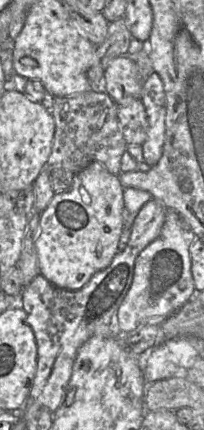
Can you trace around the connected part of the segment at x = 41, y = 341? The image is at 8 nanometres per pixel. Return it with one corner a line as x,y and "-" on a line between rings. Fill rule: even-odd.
152,198
150,201
148,201
143,207
140,209
138,214
136,215
135,219
133,220
133,224
131,226
131,235
128,240
128,243
125,247
125,249
122,252
117,253
111,264
106,267
105,269
95,273
91,279
88,281
87,284
85,284
82,288
78,290
68,290
68,289
62,289
59,287
54,286
51,282
49,282
43,275
40,273
29,283
28,286
23,288
22,290
22,302
23,302
23,308
24,311
27,314
27,322
30,325
30,327
33,330
35,340
36,340
36,345
37,345
37,369
35,373
35,377
31,386
30,394
29,394
29,401
36,401
38,403
41,403
45,407
47,407
53,414
59,407
62,397
64,395
64,392
66,390
66,387
68,385
68,382
70,380
71,374
72,374
72,368
73,364
77,355
77,352
79,348
94,334
97,336
118,336
118,335
111,335
111,330
110,330
110,325
113,323
115,320
115,316
117,314
117,310
125,298
131,284
133,281
133,274
134,274
134,267
135,267
135,261
139,253
147,246
149,245
152,241
154,241
161,232
161,229
163,227
164,221
165,221
165,216
166,216
166,211
167,208
158,200

